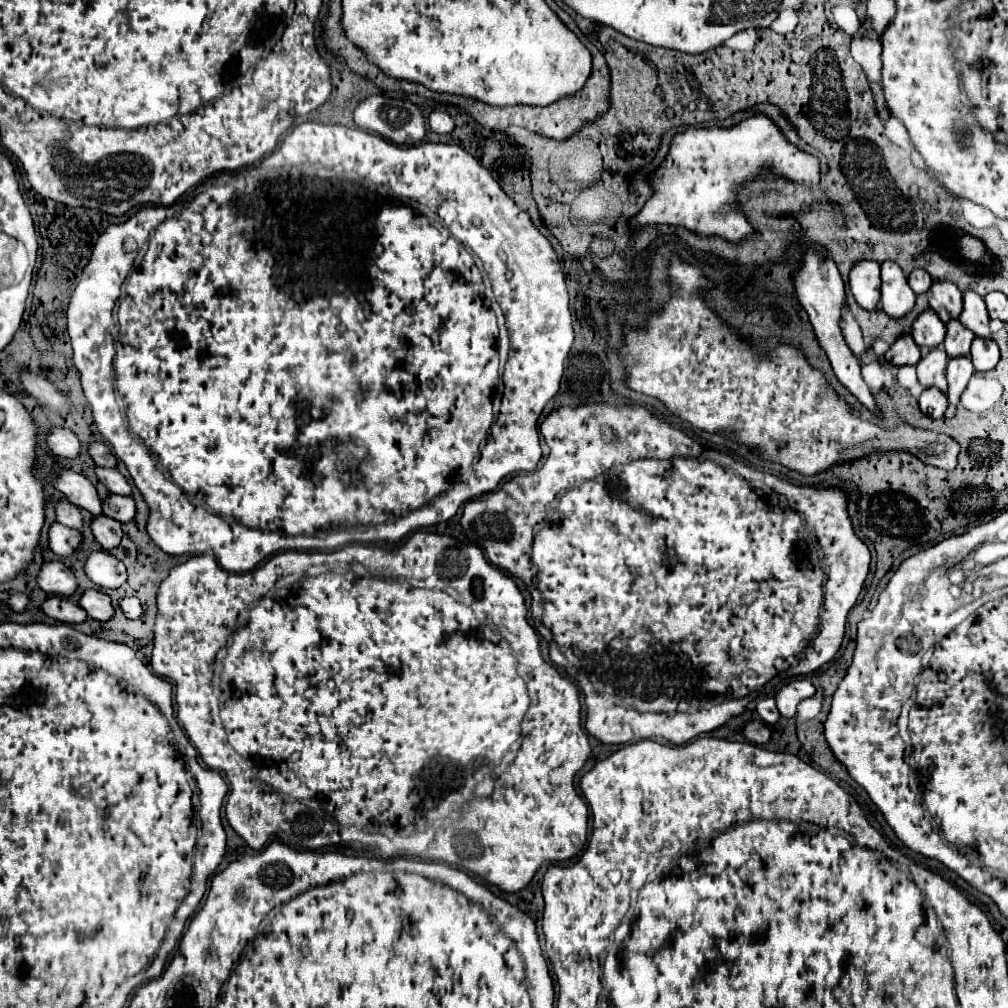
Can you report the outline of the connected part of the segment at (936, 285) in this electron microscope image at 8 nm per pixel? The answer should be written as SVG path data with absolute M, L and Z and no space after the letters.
M934 281L928 291L928 297L930 297L930 307L942 319L942 323L958 319L958 315L962 313L962 293L954 283Z

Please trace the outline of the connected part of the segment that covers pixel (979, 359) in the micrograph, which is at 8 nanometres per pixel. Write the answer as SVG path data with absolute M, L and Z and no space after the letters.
M976 337L976 339L972 341L970 357L972 357L974 369L980 371L980 373L986 373L986 371L992 371L992 369L998 365L998 361L1000 361L1000 351L998 351L998 345L996 345L992 339Z

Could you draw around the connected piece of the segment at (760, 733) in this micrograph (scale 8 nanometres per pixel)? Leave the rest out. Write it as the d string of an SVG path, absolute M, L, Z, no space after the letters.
M760 721L748 723L744 727L744 735L752 743L768 743L770 741L770 729L764 723L760 723Z

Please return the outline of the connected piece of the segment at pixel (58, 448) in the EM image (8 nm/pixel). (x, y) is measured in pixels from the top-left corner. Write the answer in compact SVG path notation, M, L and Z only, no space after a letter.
M52 427L52 431L48 433L48 447L52 449L54 455L66 459L76 459L80 457L82 451L80 439L70 429L62 429L62 427Z

